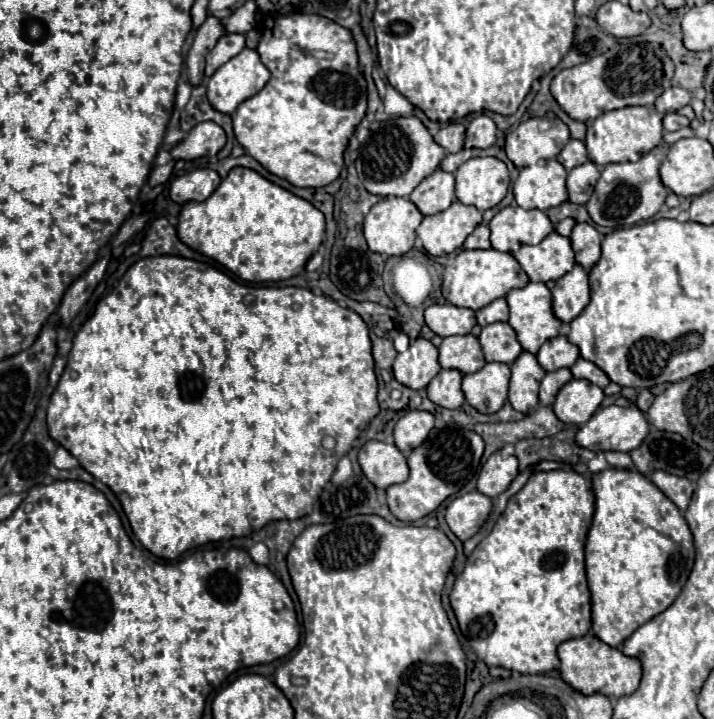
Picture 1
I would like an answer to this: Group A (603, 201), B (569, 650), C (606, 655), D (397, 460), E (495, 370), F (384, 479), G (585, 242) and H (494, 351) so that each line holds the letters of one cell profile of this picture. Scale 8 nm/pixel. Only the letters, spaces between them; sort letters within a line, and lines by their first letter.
A
B C
D F
E
G
H

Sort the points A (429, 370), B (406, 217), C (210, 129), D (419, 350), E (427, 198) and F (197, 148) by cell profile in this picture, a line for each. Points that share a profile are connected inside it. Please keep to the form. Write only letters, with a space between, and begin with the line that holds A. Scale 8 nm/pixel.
A D
B
C F
E

